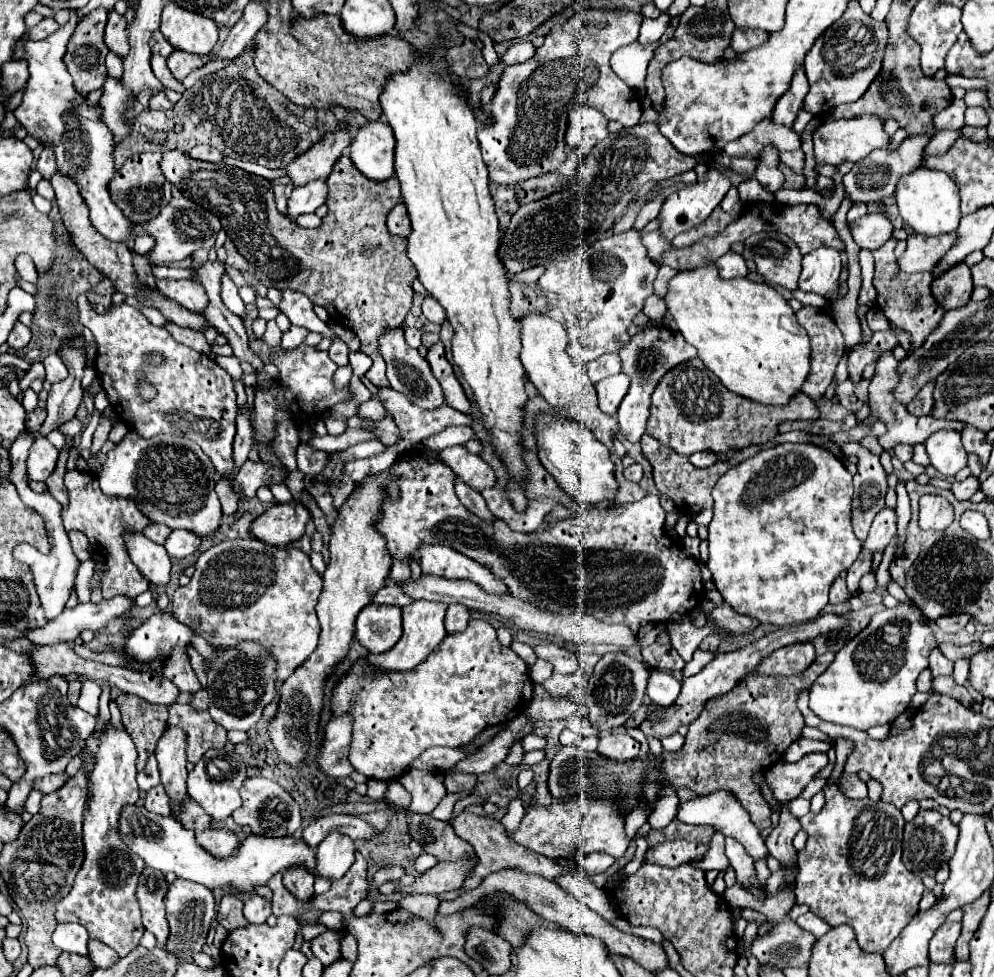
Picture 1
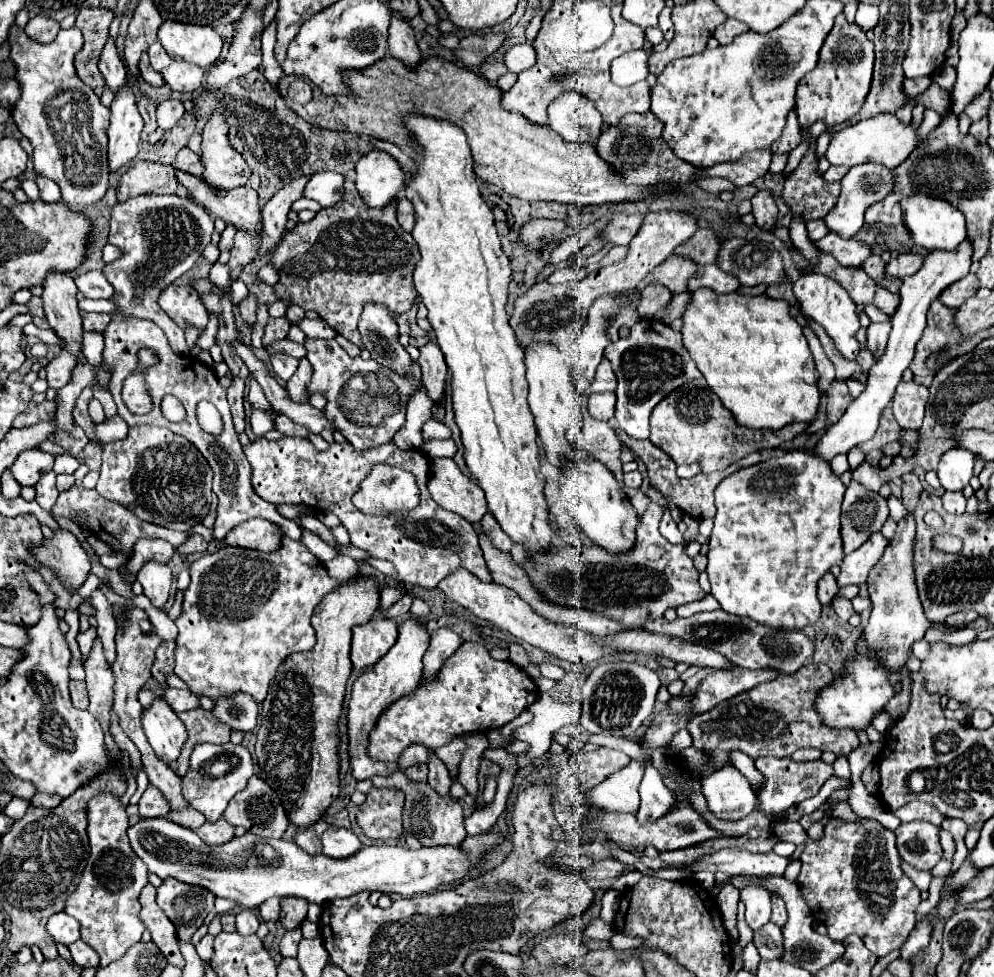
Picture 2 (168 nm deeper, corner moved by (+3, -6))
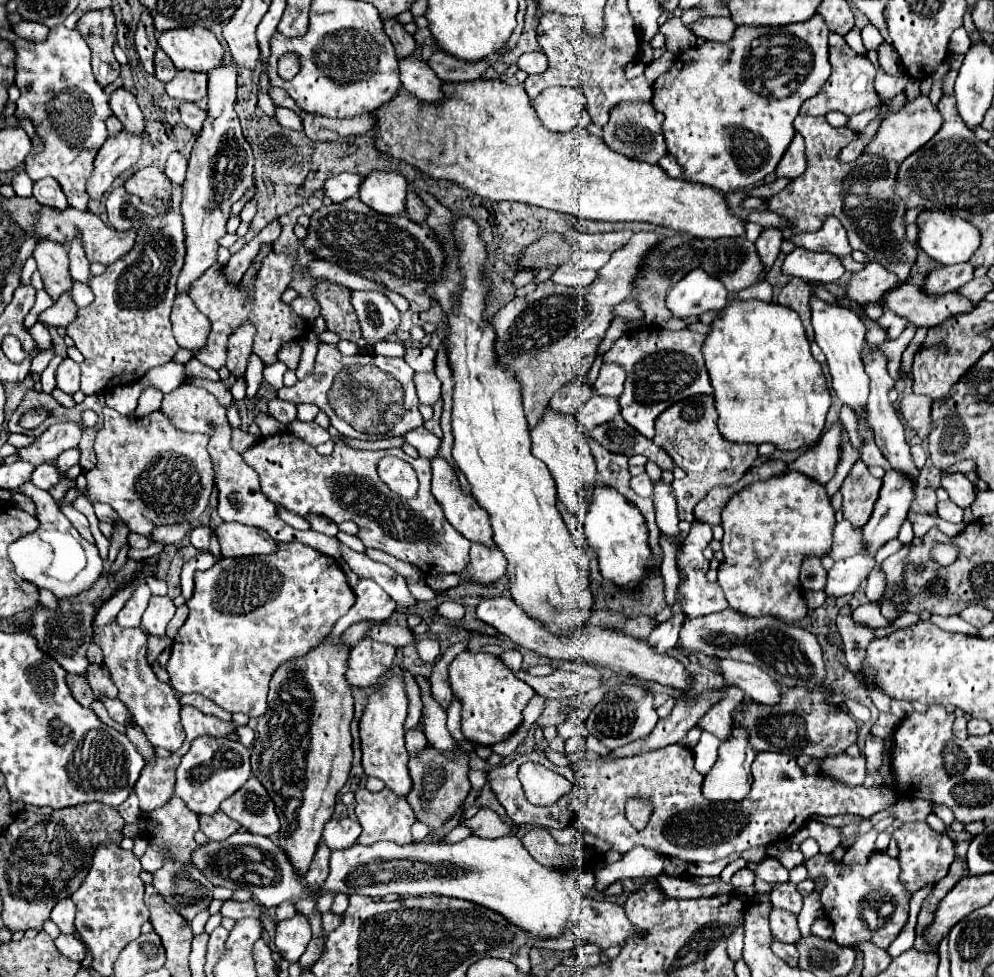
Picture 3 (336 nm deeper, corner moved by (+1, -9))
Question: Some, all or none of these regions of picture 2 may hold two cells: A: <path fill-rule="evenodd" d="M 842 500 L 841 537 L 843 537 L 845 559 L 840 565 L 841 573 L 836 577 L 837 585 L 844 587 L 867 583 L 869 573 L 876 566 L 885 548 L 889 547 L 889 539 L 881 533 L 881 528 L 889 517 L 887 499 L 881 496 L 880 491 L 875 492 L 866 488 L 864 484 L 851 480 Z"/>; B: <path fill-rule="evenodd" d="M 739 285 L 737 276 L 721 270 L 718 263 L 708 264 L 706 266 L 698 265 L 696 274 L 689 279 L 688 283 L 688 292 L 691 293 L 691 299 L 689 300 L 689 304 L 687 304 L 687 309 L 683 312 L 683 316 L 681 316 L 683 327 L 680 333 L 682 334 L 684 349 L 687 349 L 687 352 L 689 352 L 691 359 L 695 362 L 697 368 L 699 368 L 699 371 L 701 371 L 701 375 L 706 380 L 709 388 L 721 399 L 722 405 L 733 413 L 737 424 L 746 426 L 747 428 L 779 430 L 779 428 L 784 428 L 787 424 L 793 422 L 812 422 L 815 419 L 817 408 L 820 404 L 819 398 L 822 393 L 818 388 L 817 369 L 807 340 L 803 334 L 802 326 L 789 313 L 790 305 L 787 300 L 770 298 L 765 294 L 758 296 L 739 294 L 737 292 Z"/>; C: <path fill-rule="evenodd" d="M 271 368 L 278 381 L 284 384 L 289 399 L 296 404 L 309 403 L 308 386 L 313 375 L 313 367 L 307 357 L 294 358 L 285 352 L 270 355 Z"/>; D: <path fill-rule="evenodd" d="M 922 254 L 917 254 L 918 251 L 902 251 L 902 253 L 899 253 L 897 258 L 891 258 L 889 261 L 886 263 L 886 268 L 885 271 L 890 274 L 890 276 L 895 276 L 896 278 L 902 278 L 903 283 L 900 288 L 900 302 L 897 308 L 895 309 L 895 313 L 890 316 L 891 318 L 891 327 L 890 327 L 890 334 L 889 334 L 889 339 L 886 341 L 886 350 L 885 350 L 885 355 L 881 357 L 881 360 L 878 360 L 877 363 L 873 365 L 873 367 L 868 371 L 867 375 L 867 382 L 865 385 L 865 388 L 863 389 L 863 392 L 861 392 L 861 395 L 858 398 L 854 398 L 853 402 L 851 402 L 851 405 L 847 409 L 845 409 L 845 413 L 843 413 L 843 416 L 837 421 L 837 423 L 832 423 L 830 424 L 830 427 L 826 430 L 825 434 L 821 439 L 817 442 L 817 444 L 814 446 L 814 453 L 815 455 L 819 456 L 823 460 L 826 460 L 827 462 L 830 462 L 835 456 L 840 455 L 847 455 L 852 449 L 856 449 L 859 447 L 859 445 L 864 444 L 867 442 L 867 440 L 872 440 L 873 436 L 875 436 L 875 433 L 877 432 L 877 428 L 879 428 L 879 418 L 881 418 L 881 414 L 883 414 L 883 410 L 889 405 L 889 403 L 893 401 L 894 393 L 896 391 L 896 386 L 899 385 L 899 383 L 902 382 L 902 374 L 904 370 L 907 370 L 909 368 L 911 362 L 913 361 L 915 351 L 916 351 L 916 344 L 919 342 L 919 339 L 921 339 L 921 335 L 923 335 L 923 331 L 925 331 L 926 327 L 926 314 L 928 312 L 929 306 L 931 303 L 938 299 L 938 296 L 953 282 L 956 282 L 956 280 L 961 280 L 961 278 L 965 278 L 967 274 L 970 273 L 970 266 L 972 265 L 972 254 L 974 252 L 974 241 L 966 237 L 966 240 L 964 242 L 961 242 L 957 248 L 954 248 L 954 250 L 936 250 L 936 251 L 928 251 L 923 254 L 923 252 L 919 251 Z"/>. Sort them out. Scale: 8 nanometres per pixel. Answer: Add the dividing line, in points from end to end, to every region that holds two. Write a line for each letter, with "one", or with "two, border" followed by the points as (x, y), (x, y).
A: two, border (879, 531), (875, 531), (853, 551), (846, 554)
B: two, border (736, 291), (717, 293), (710, 287), (703, 286), (690, 292)
C: two, border (300, 359), (296, 369), (284, 384)
D: two, border (925, 254), (920, 268), (903, 279)

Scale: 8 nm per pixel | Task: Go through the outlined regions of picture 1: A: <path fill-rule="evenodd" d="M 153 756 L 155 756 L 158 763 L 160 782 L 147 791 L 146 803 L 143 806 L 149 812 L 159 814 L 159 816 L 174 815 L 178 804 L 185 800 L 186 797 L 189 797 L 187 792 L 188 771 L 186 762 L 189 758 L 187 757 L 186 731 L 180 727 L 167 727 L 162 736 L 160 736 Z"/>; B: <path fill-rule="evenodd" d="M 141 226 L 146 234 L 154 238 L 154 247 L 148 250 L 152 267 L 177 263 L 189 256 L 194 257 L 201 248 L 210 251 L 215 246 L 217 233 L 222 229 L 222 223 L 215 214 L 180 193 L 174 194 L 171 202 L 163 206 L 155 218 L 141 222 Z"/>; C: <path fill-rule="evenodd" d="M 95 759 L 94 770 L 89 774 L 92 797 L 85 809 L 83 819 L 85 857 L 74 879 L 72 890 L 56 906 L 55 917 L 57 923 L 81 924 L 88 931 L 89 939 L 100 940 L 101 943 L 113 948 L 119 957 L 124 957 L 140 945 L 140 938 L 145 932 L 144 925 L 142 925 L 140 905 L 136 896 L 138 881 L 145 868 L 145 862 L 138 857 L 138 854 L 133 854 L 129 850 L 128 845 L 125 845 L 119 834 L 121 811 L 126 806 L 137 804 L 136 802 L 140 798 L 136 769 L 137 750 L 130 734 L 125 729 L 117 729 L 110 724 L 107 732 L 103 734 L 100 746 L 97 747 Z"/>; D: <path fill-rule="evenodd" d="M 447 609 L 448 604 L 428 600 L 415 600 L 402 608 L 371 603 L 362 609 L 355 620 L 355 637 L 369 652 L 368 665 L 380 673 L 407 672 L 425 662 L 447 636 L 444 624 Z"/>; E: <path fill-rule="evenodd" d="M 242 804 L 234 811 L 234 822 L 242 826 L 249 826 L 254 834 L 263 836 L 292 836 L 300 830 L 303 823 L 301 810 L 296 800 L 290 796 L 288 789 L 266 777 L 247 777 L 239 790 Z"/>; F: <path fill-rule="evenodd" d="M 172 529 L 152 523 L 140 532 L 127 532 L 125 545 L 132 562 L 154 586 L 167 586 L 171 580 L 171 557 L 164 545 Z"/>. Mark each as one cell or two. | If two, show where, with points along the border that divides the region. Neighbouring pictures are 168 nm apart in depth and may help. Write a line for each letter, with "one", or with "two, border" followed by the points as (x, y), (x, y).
A: two, border (161, 782), (161, 786), (167, 794), (171, 809), (174, 812)
B: one
C: one
D: two, border (401, 608), (402, 631), (399, 638), (386, 651), (374, 654), (369, 653)
E: one
F: two, border (141, 533), (152, 540), (162, 545)

